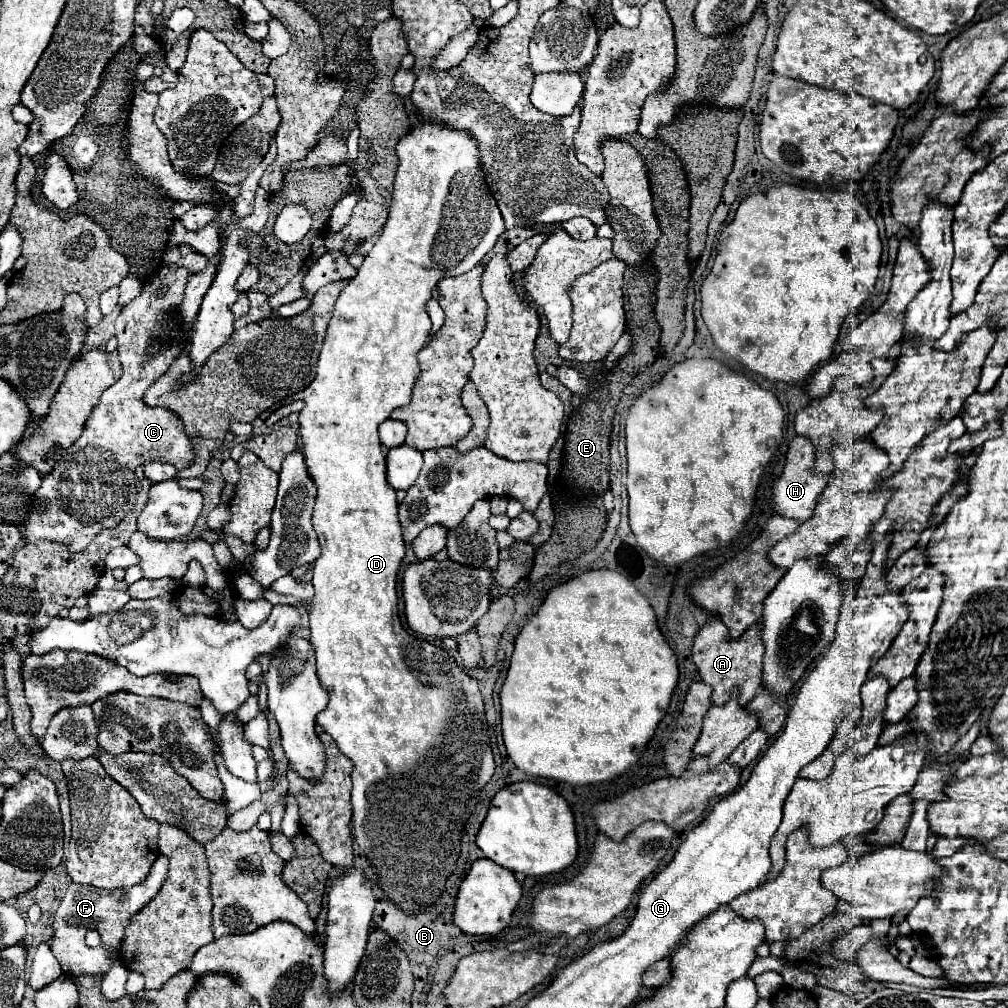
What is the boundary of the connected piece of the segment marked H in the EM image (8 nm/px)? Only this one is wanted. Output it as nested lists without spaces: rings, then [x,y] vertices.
[[[795,436],[793,442],[789,444],[789,450],[787,450],[787,456],[785,456],[785,468],[773,484],[773,500],[771,500],[773,514],[781,514],[785,518],[797,520],[799,524],[811,518],[817,496],[823,492],[823,488],[827,486],[827,480],[829,480],[827,474],[811,474],[813,462],[815,462],[813,444],[803,436]]]

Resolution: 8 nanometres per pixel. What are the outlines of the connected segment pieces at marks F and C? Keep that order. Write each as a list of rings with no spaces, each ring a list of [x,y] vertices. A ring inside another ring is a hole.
[[[159,856],[149,872],[149,876],[131,888],[119,888],[119,890],[97,890],[93,886],[77,884],[71,882],[67,888],[59,908],[53,912],[53,936],[49,940],[51,952],[59,960],[63,972],[67,976],[79,976],[79,974],[107,974],[113,962],[119,962],[119,946],[123,942],[123,932],[125,926],[129,924],[131,916],[139,912],[145,904],[149,904],[159,888],[163,886],[167,878],[167,866],[169,860],[165,856]],[[87,930],[97,930],[101,934],[101,946],[99,948],[89,948],[85,944],[85,934]],[[107,948],[113,948],[115,956],[111,958]]]
[[[163,266],[143,292],[131,300],[115,322],[119,340],[119,360],[123,366],[121,378],[107,388],[99,404],[85,422],[83,434],[61,456],[55,468],[43,476],[43,484],[35,494],[27,524],[23,526],[25,540],[59,540],[71,552],[81,552],[103,530],[113,528],[133,510],[137,498],[135,468],[151,461],[173,464],[177,472],[193,464],[193,444],[183,422],[169,408],[151,408],[143,396],[147,388],[167,372],[173,360],[183,352],[191,338],[175,322],[173,312],[183,300],[183,288],[189,280],[187,268]],[[150,341],[168,344],[165,351],[149,352]]]

